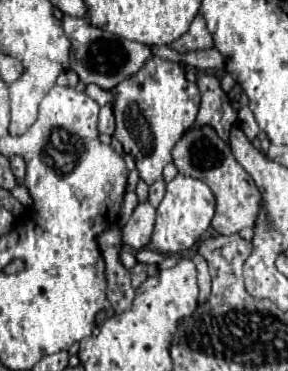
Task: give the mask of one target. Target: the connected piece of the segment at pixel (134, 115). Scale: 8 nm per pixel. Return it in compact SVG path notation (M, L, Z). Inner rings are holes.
M153 57L131 79L119 83L119 87L115 87L115 95L115 137L119 137L119 141L123 143L125 153L133 155L139 169L139 177L147 185L151 185L161 177L163 167L171 163L173 145L181 139L183 131L191 129L195 123L199 111L197 85L191 85L185 79L185 71L179 63Z

